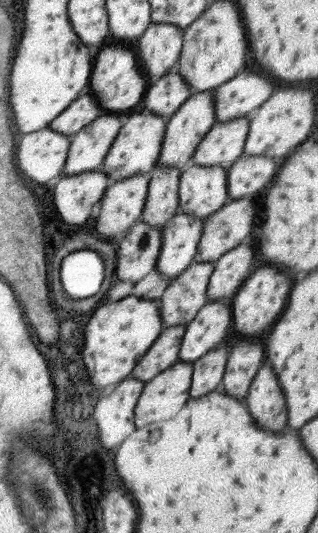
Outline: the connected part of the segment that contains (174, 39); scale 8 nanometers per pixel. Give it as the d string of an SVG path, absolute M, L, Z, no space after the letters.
M150 22L135 41L136 57L151 82L174 70L182 45L182 29L173 24Z

